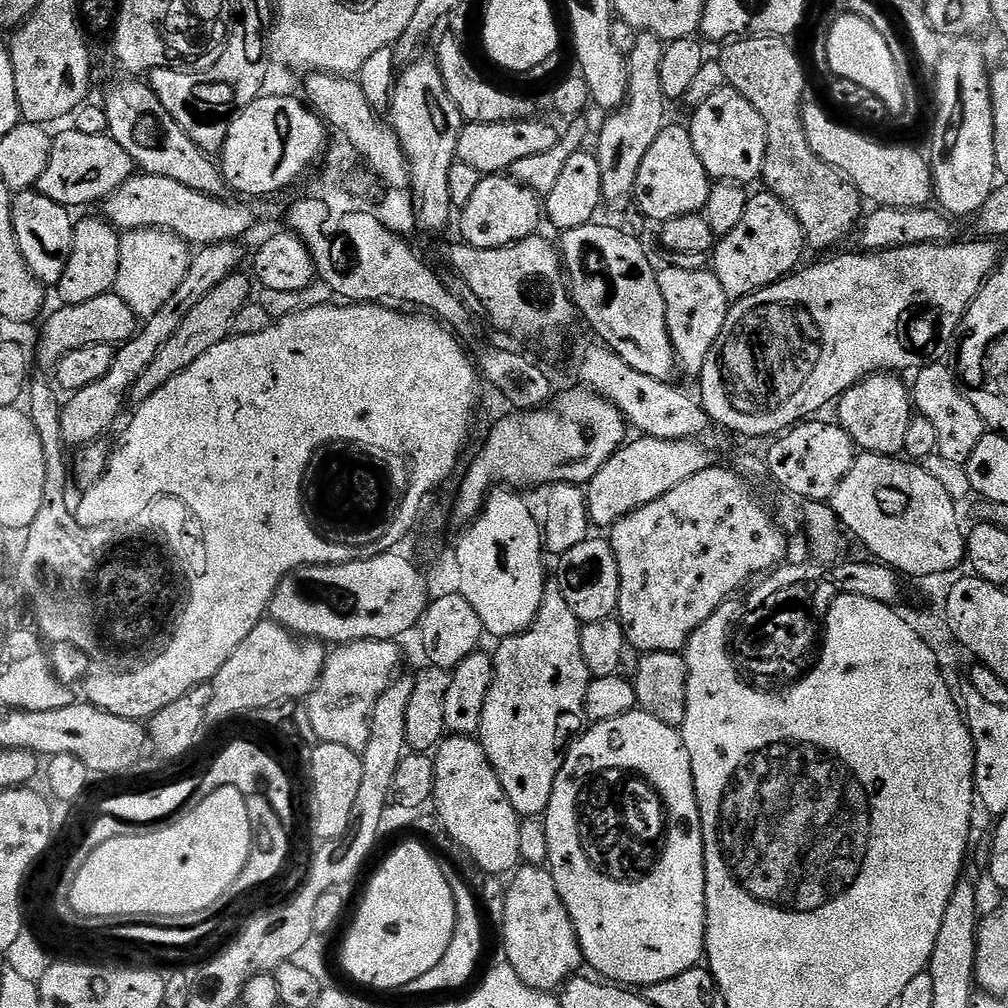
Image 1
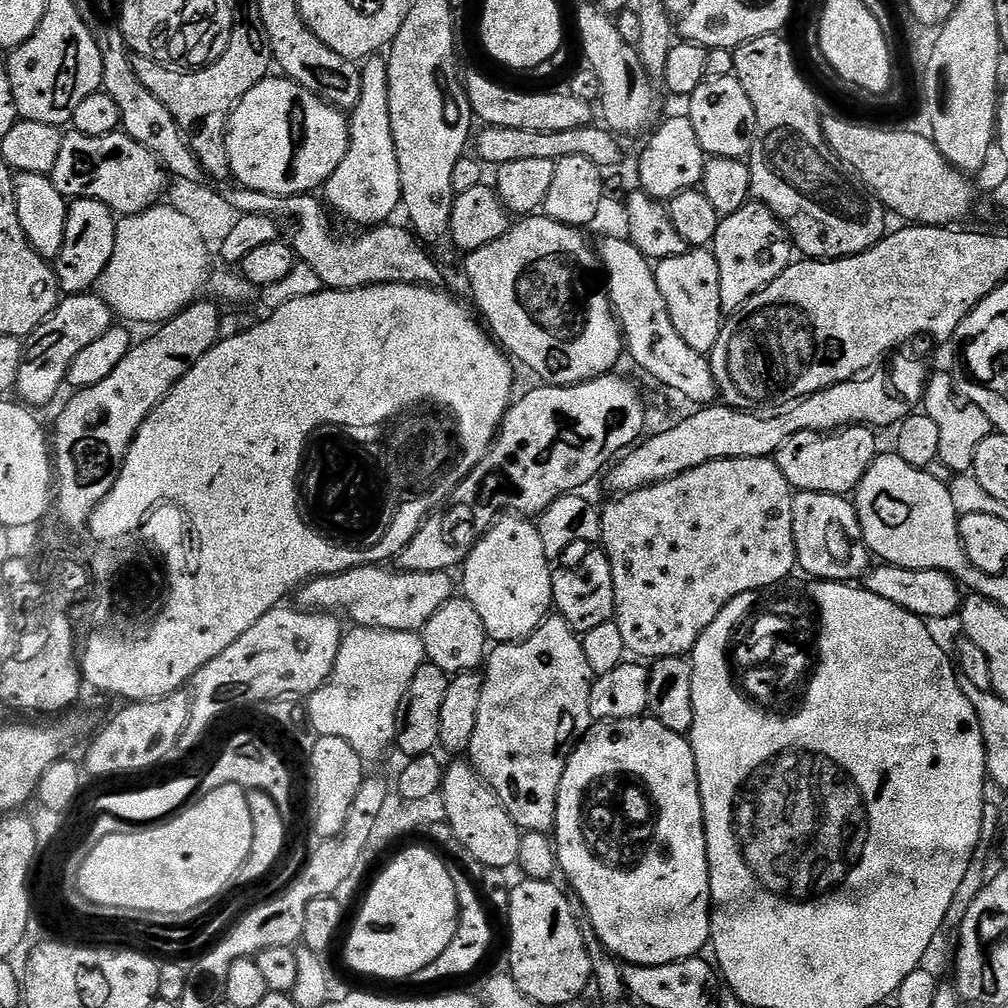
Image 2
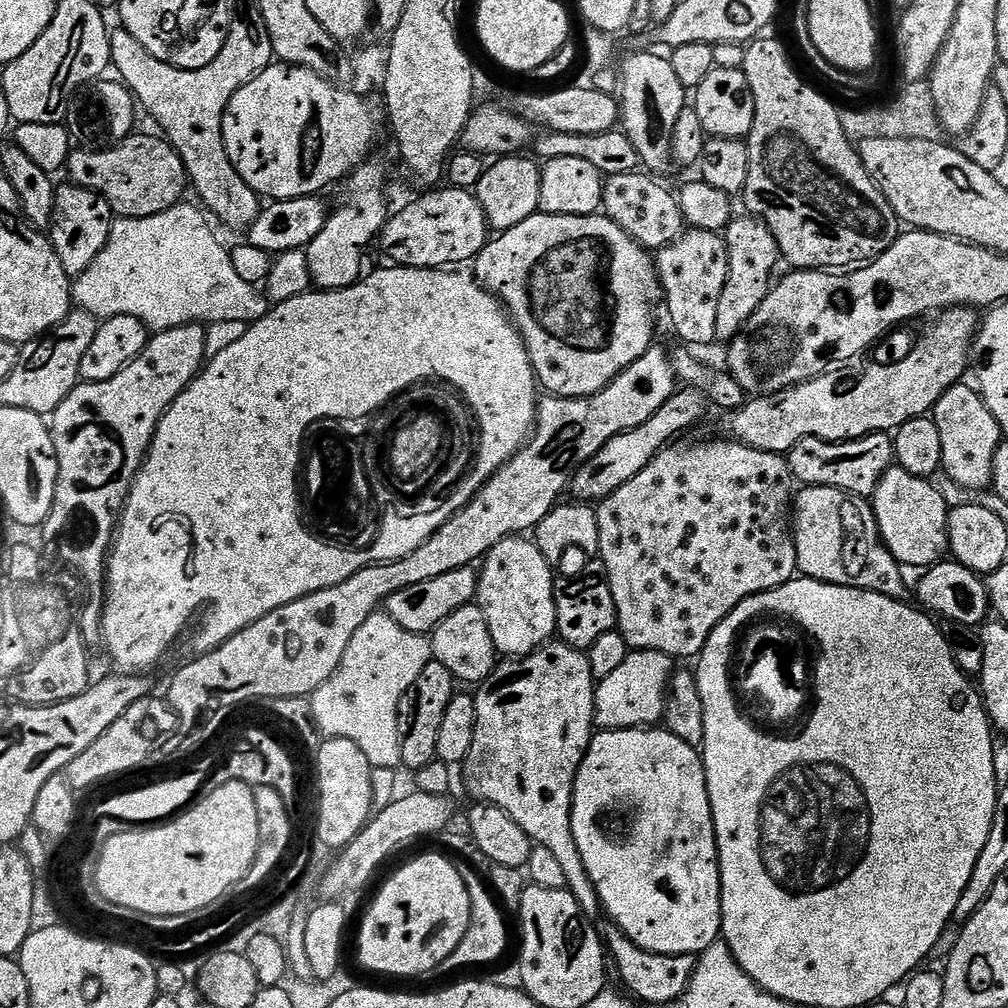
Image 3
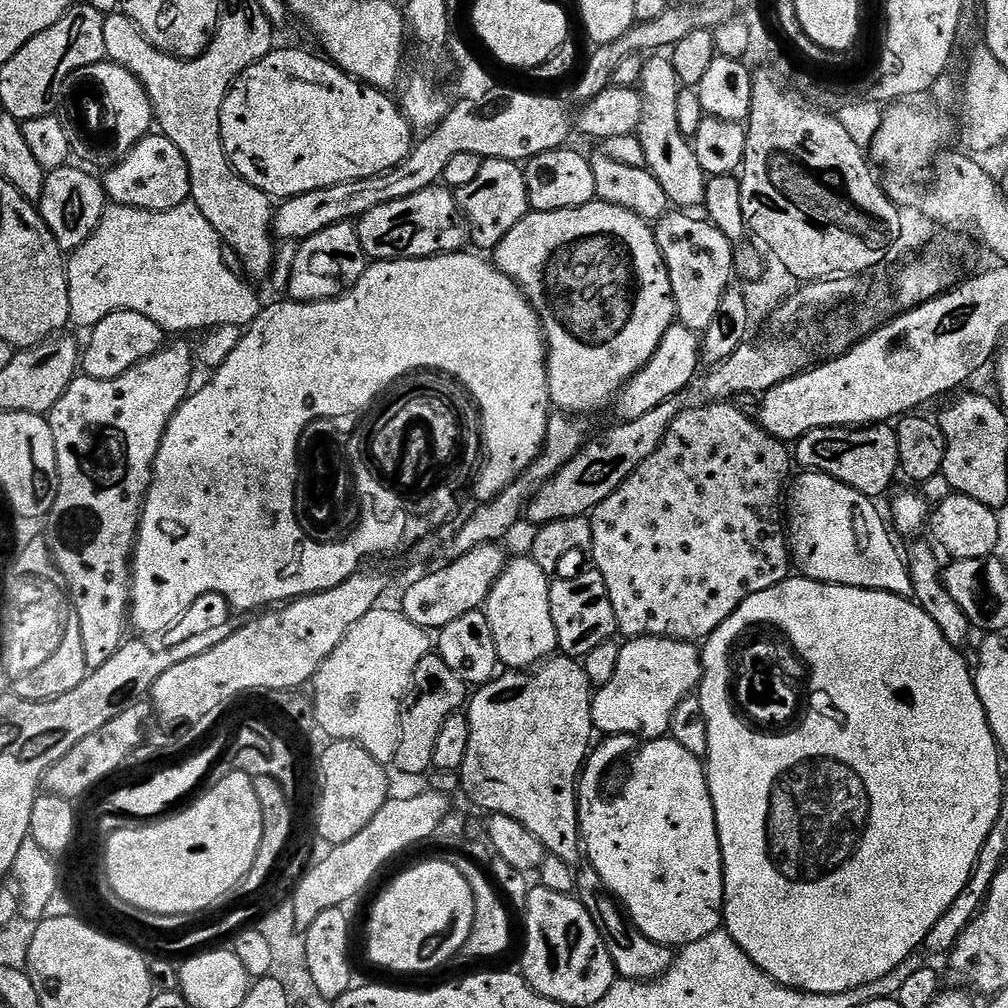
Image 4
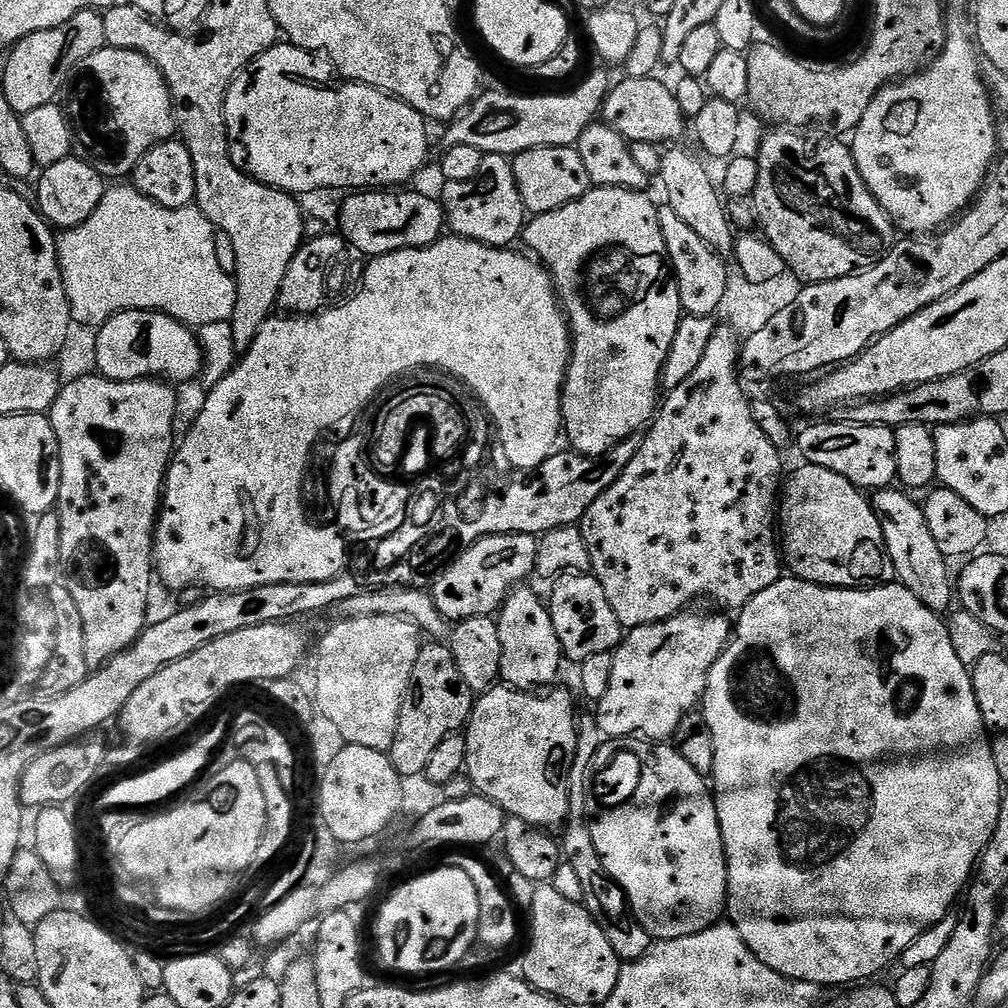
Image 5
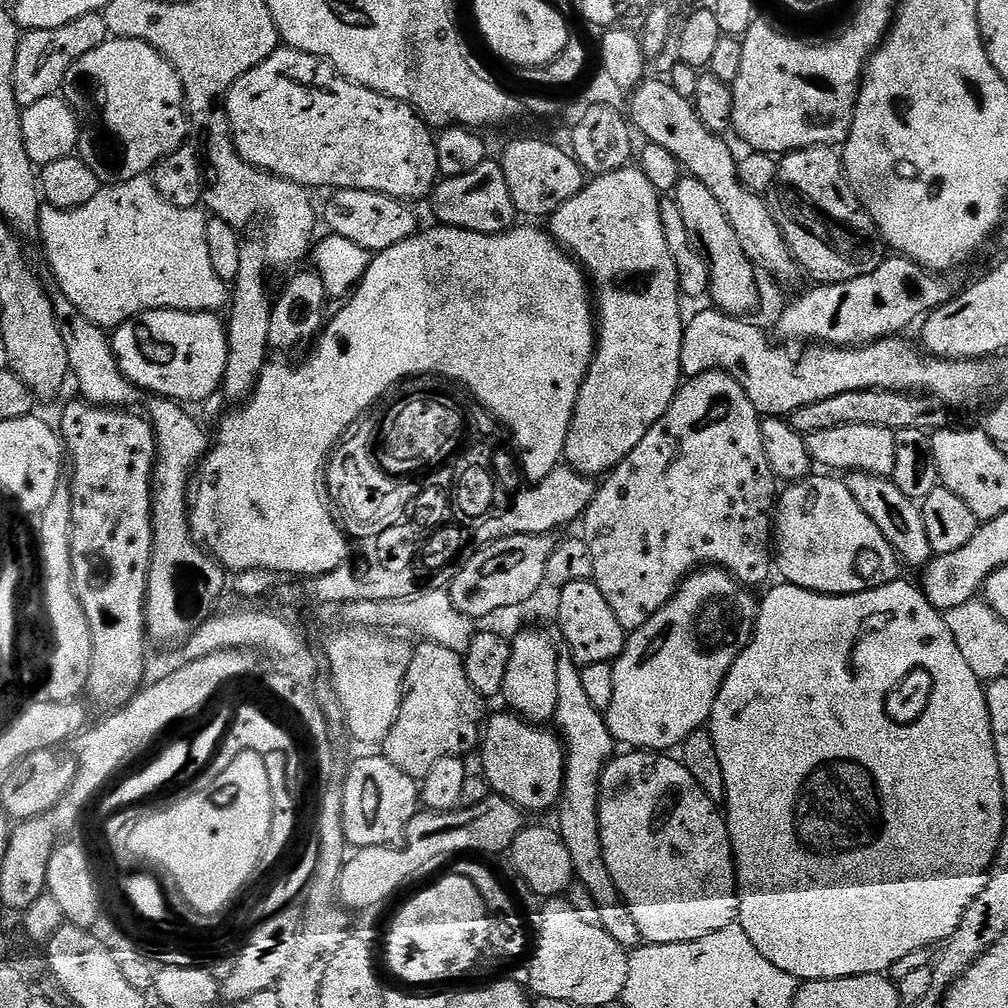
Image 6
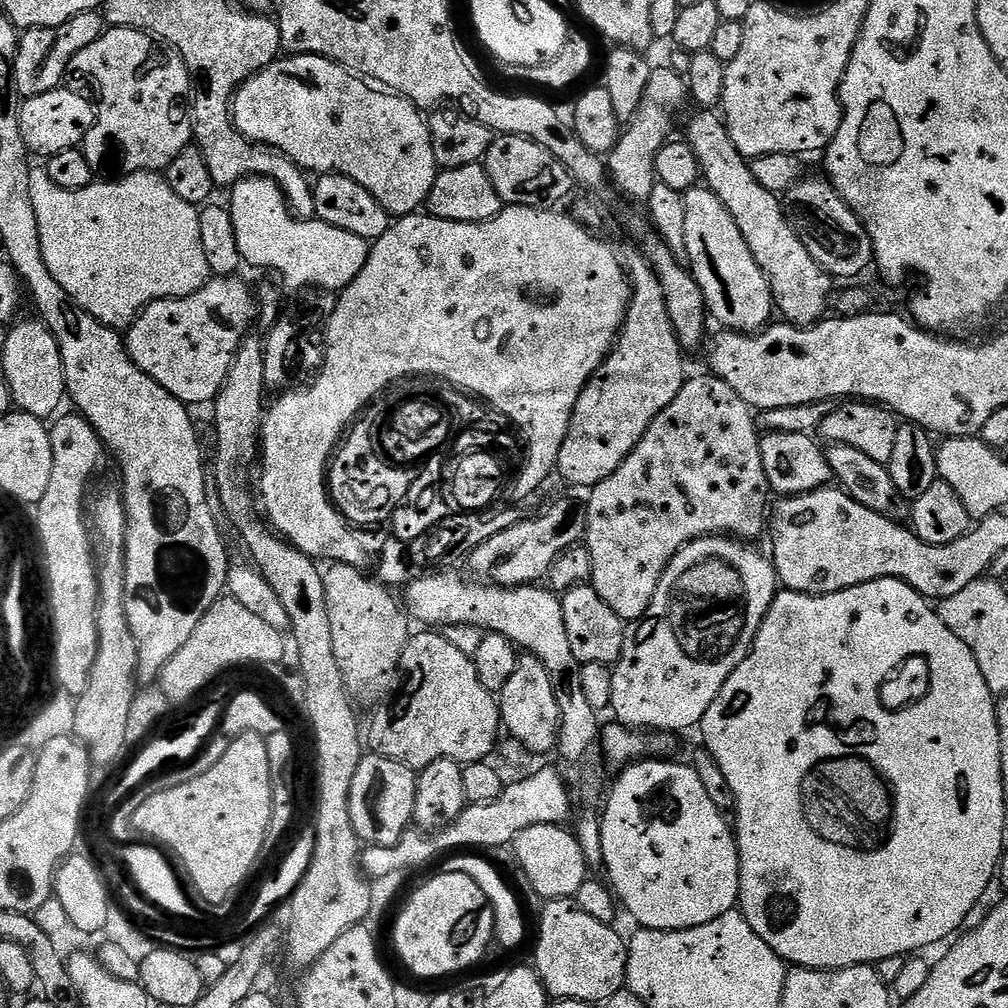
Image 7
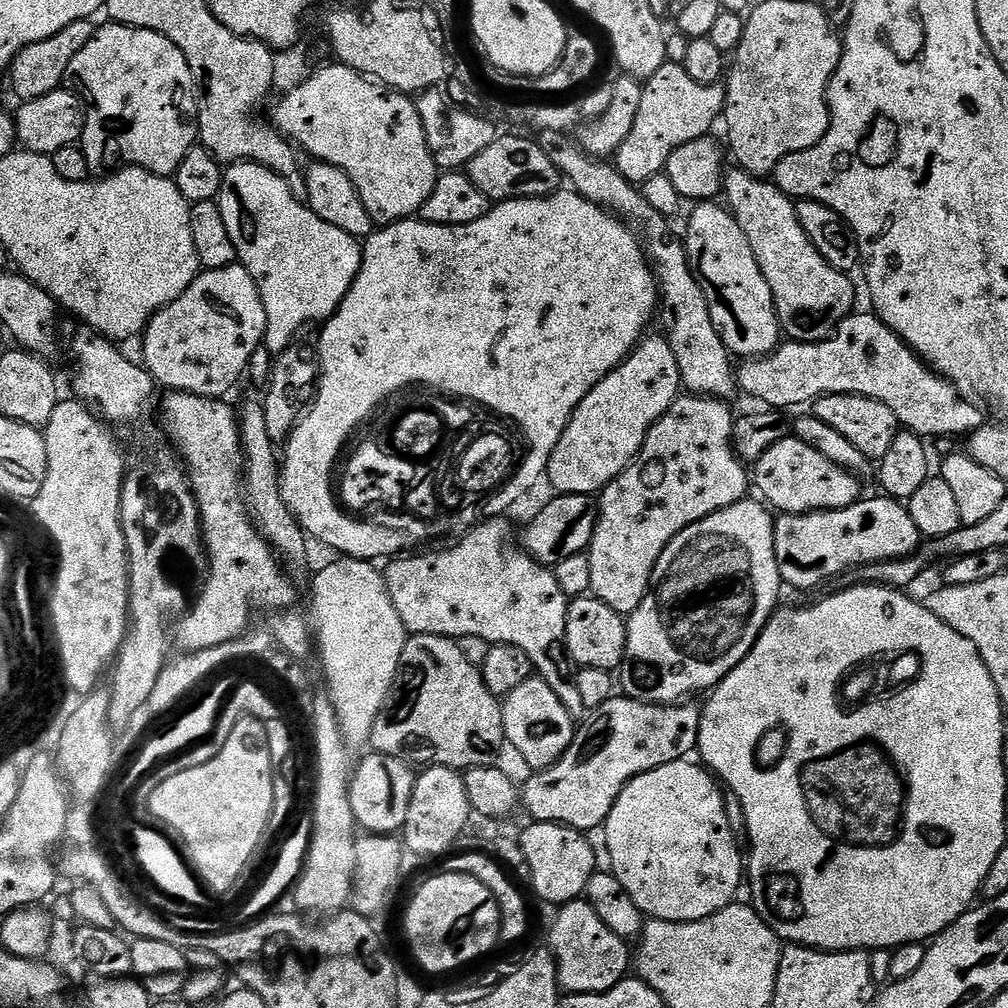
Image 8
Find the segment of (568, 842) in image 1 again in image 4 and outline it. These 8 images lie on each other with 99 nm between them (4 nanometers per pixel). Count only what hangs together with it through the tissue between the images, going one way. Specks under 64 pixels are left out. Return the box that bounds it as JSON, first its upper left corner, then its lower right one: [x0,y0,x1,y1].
[576,736,724,946]

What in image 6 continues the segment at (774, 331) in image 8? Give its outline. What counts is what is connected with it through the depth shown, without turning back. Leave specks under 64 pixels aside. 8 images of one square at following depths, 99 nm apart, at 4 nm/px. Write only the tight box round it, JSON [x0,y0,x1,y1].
[674,178,760,314]

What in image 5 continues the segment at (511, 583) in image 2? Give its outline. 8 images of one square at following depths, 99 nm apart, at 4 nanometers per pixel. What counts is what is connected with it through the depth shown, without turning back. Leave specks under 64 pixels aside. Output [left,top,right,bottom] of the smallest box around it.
[498,586,562,690]

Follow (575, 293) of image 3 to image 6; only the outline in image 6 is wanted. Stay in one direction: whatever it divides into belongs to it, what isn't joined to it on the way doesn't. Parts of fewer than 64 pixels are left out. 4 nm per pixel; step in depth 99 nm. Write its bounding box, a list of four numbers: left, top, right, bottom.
[550,166,686,477]

